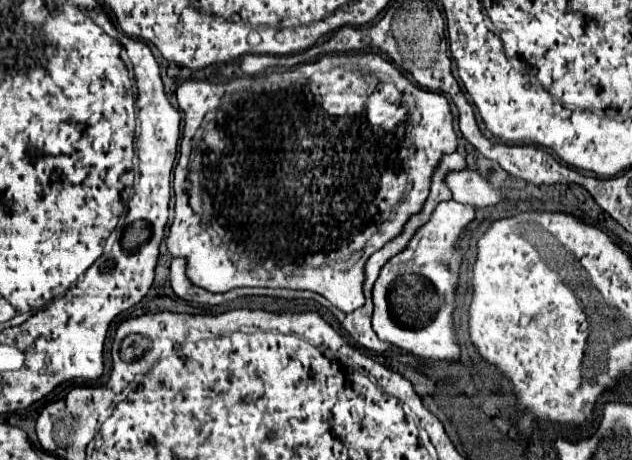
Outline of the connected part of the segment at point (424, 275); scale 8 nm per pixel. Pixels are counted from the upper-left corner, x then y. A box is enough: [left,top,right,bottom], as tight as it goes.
[372,199,472,361]

